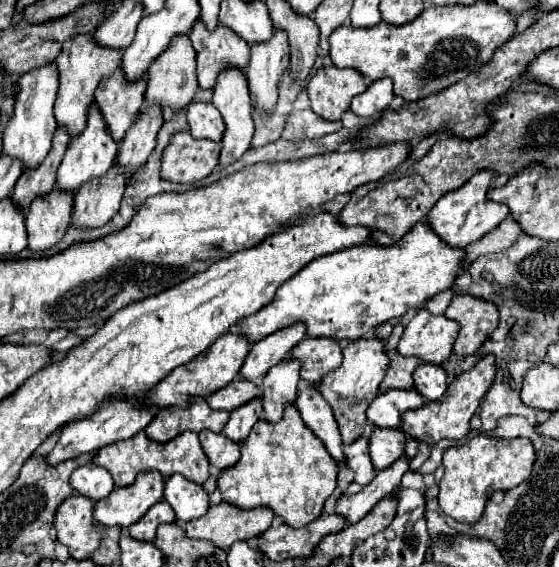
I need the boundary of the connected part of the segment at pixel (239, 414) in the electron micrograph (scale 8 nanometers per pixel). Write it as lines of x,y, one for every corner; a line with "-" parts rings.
252,400
236,410
230,412
230,420
224,428
224,436
230,438
232,442
244,442
244,438
248,438
252,426
262,418
262,402
260,400

